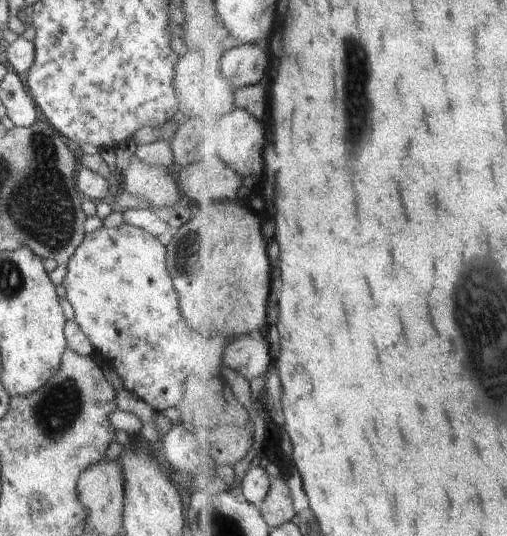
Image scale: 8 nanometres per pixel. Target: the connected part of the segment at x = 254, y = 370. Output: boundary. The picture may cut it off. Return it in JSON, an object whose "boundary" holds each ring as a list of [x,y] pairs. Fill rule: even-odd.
{"boundary":[[[240,336],[226,348],[226,366],[231,377],[246,381],[266,376],[272,366],[270,344],[258,342],[254,336]],[[232,368],[238,372],[232,372]]]}

